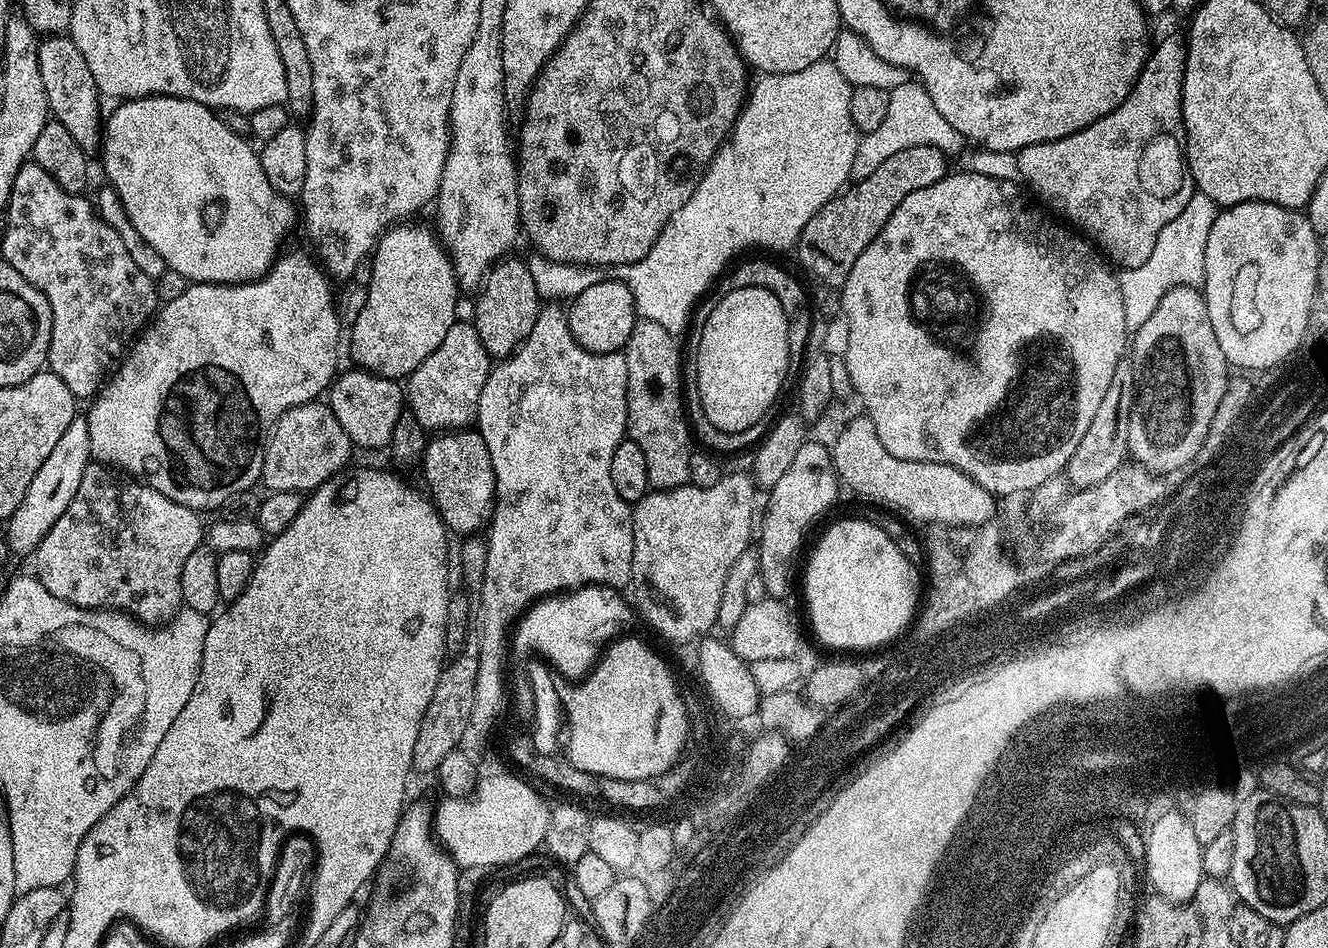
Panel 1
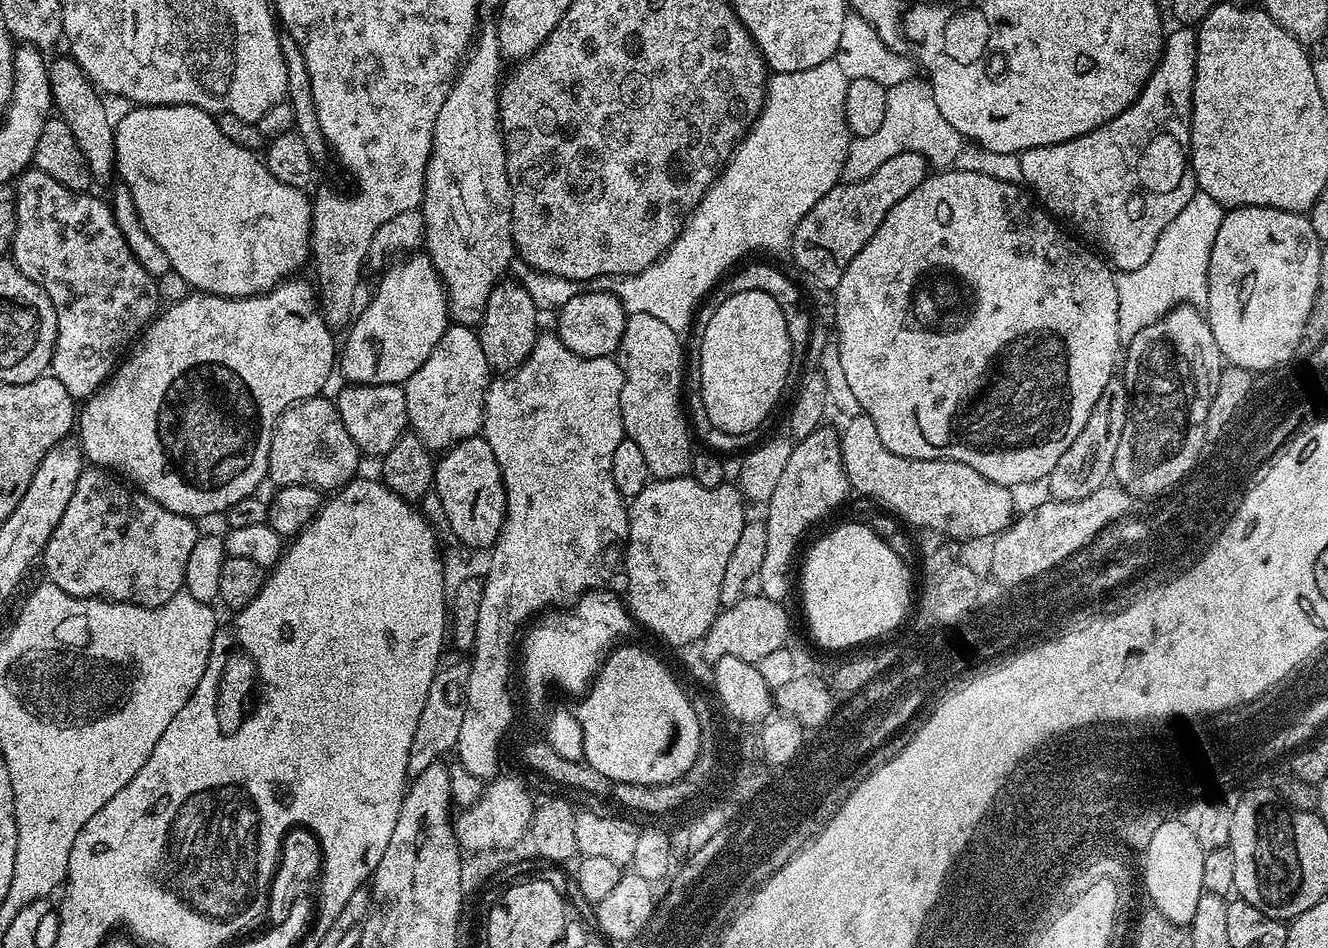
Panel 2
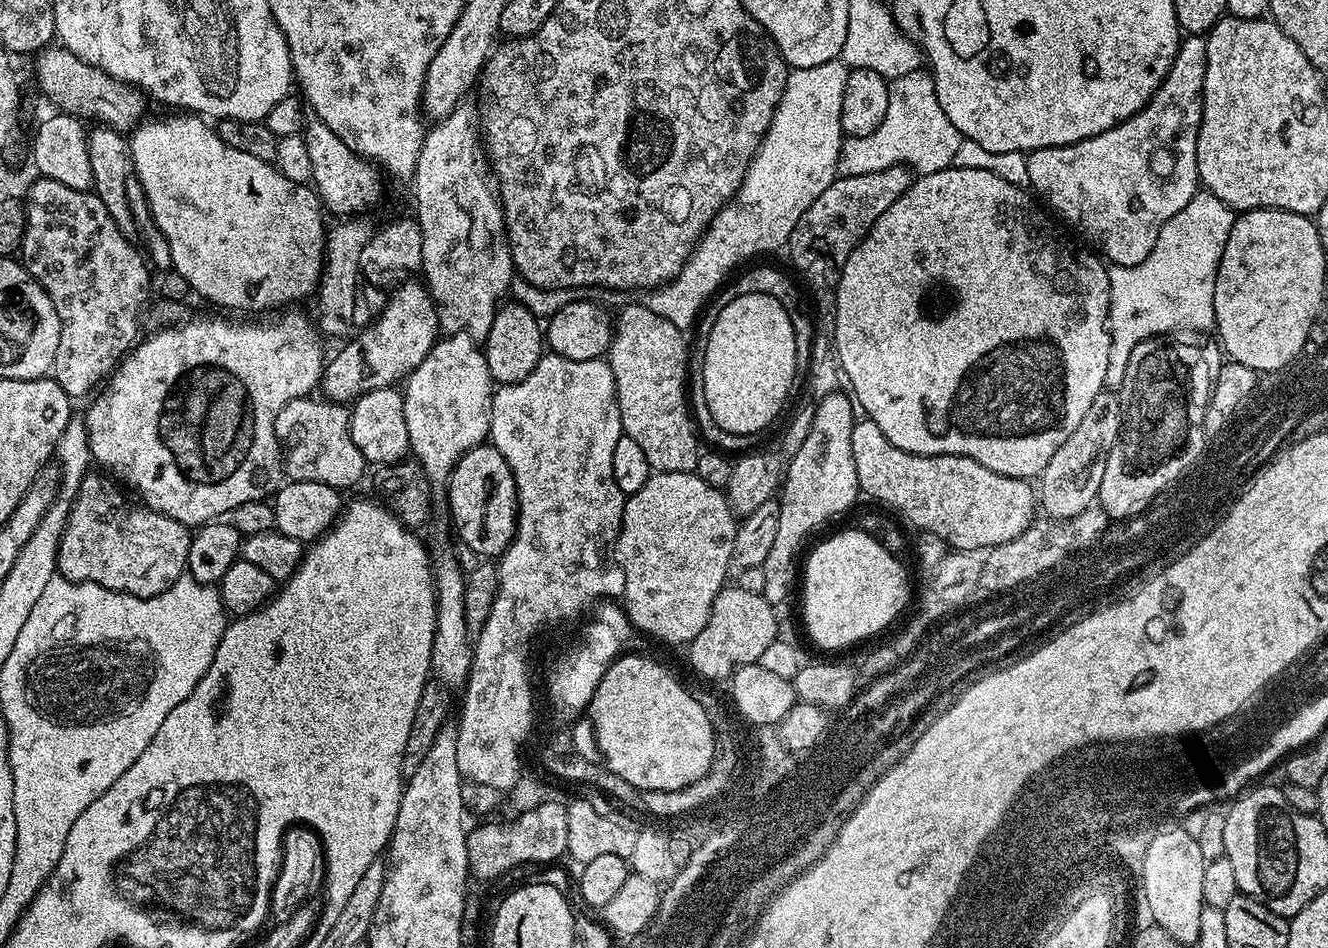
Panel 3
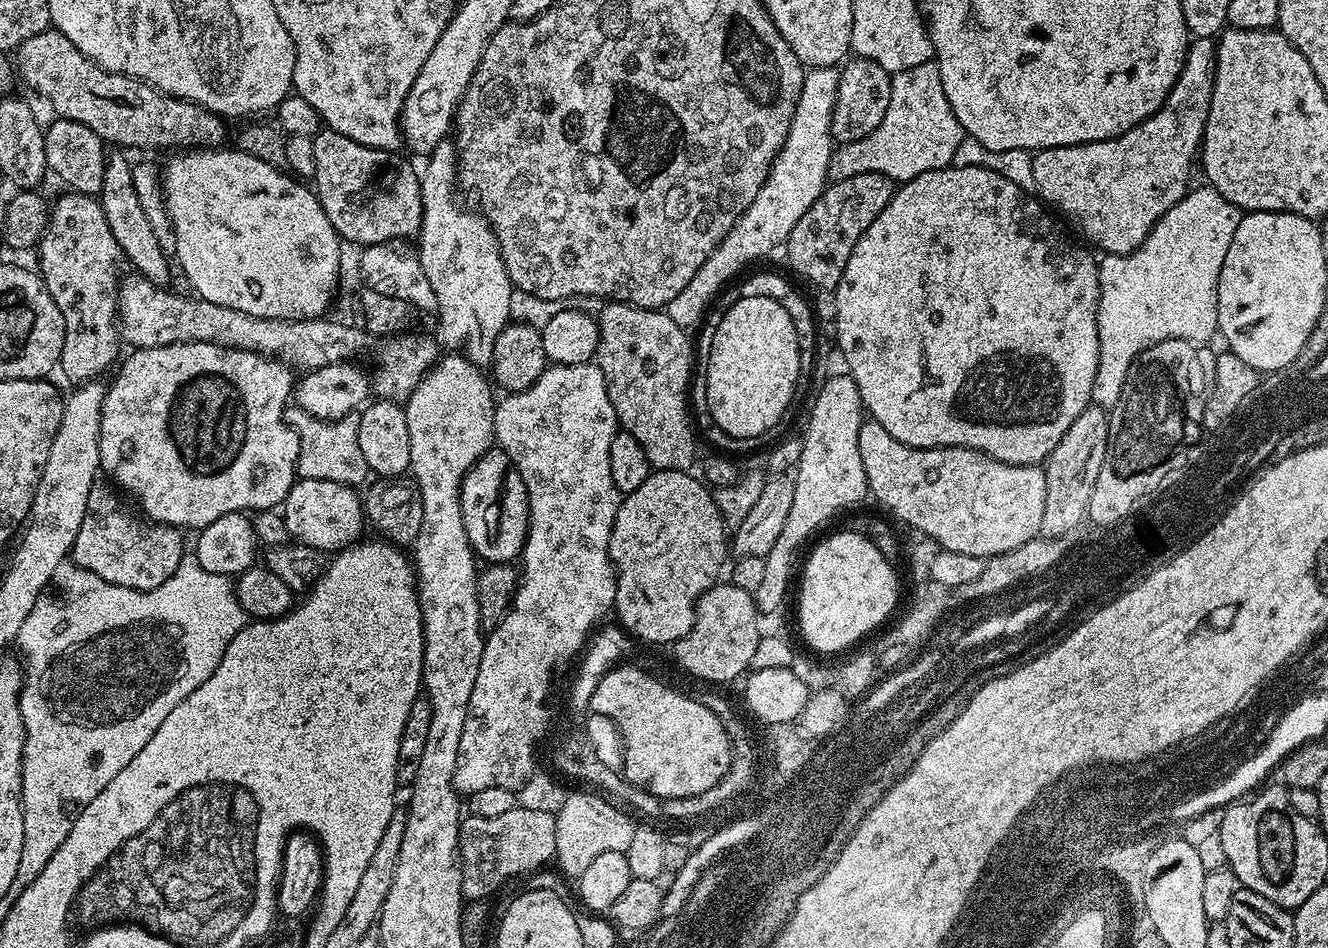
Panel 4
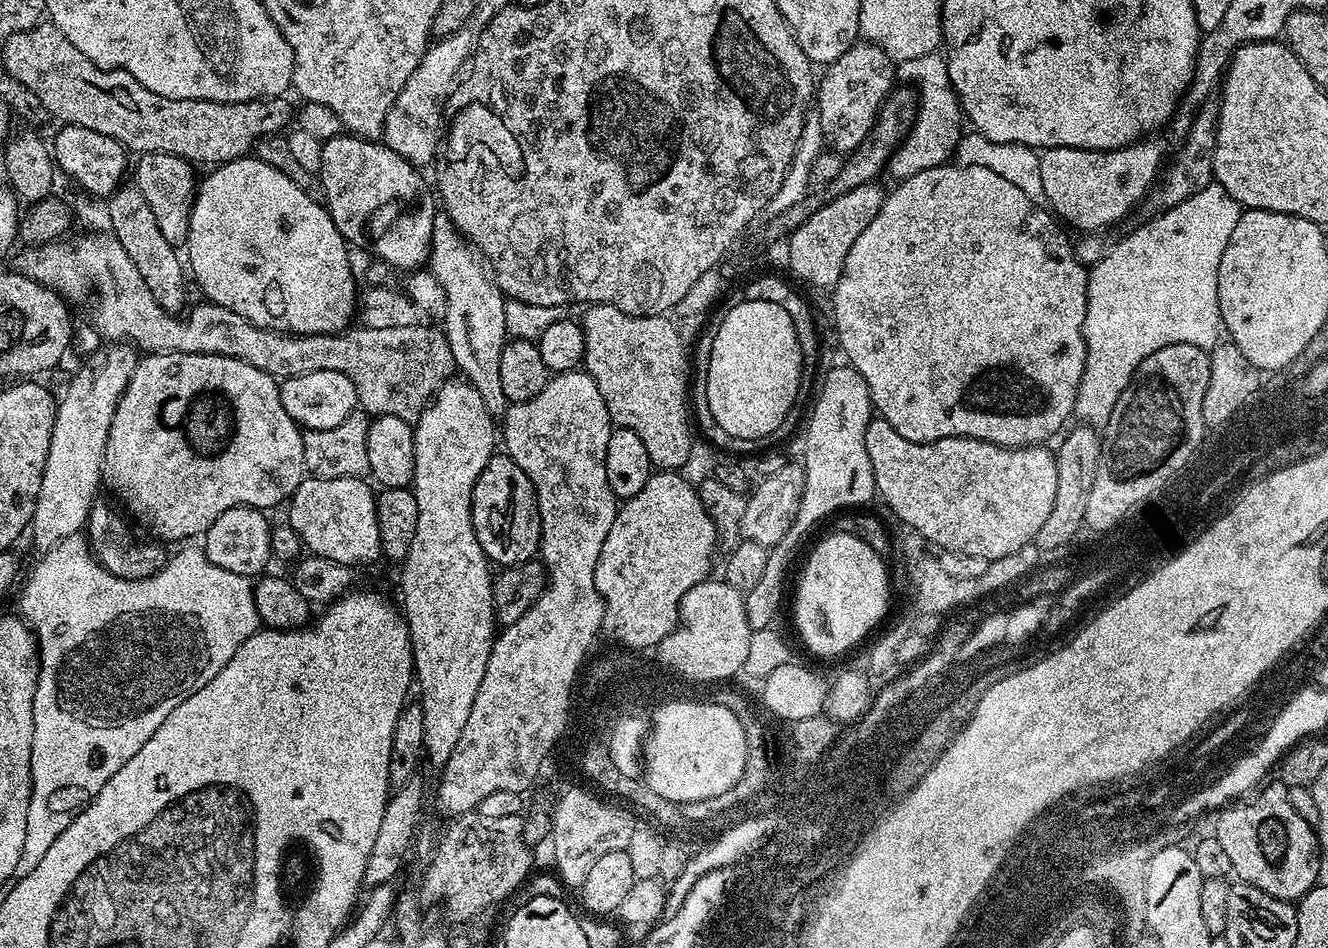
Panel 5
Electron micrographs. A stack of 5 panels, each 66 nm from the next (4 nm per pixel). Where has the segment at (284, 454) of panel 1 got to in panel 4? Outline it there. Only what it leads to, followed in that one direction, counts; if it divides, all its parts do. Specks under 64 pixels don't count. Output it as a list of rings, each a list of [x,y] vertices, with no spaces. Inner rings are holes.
[[[293,407],[286,419],[300,443],[296,463],[299,479],[338,482],[349,486],[360,486],[364,479],[369,479],[366,457],[362,454],[362,446],[358,446],[359,415],[343,416],[340,420],[323,420]]]

